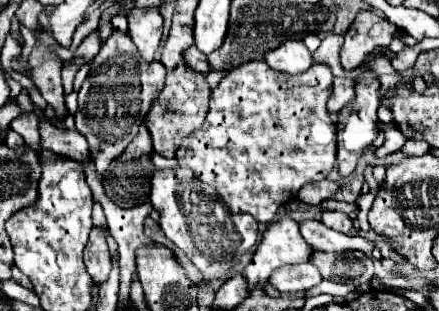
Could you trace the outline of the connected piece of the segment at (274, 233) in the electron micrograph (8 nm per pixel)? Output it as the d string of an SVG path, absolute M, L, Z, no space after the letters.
M281 216L265 230L263 242L257 246L253 260L243 270L243 276L247 278L249 290L253 290L259 282L263 284L273 270L285 264L309 262L311 256L313 248L305 244L299 224L289 216Z

